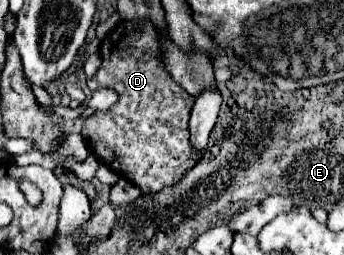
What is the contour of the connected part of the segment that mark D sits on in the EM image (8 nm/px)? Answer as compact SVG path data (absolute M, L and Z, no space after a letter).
M121 22L103 42L101 42L101 68L99 72L87 80L91 90L99 86L111 86L119 94L119 102L109 112L95 112L83 118L83 138L89 150L97 156L99 164L111 168L117 176L127 178L142 193L156 193L165 186L179 182L193 166L195 166L195 148L191 146L189 132L189 112L193 106L193 96L187 94L181 86L177 86L171 76L165 72L163 62L159 58L157 46L157 30L155 26L147 26L147 22L139 22L133 26L131 22Z

